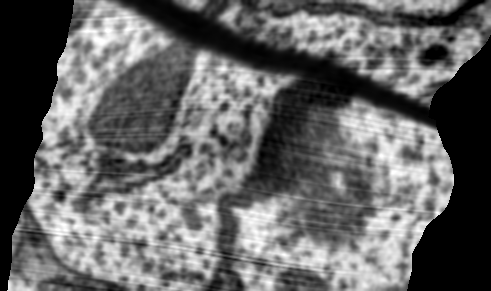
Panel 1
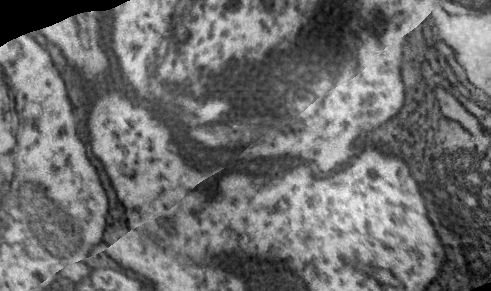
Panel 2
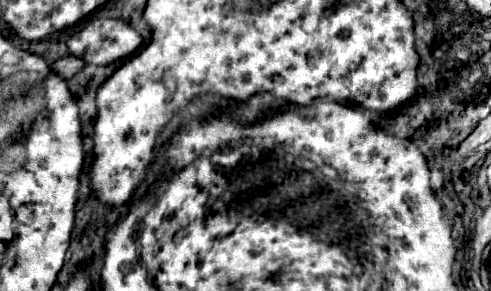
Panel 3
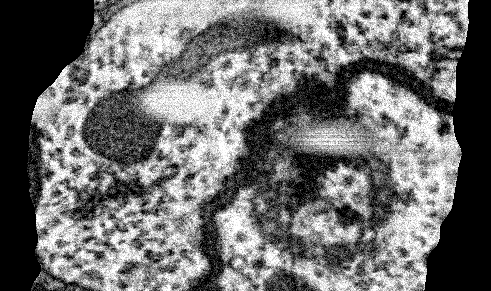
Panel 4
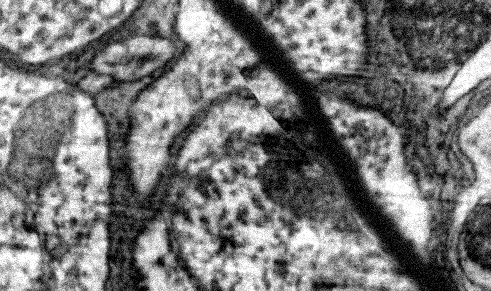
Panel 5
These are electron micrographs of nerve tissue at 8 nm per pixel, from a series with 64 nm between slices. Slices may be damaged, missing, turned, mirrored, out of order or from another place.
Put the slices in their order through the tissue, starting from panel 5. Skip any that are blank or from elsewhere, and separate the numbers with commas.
5, 3, 2, 4, 1

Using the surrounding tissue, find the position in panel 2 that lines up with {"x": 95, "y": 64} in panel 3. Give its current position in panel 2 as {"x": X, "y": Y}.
{"x": 107, "y": 269}

